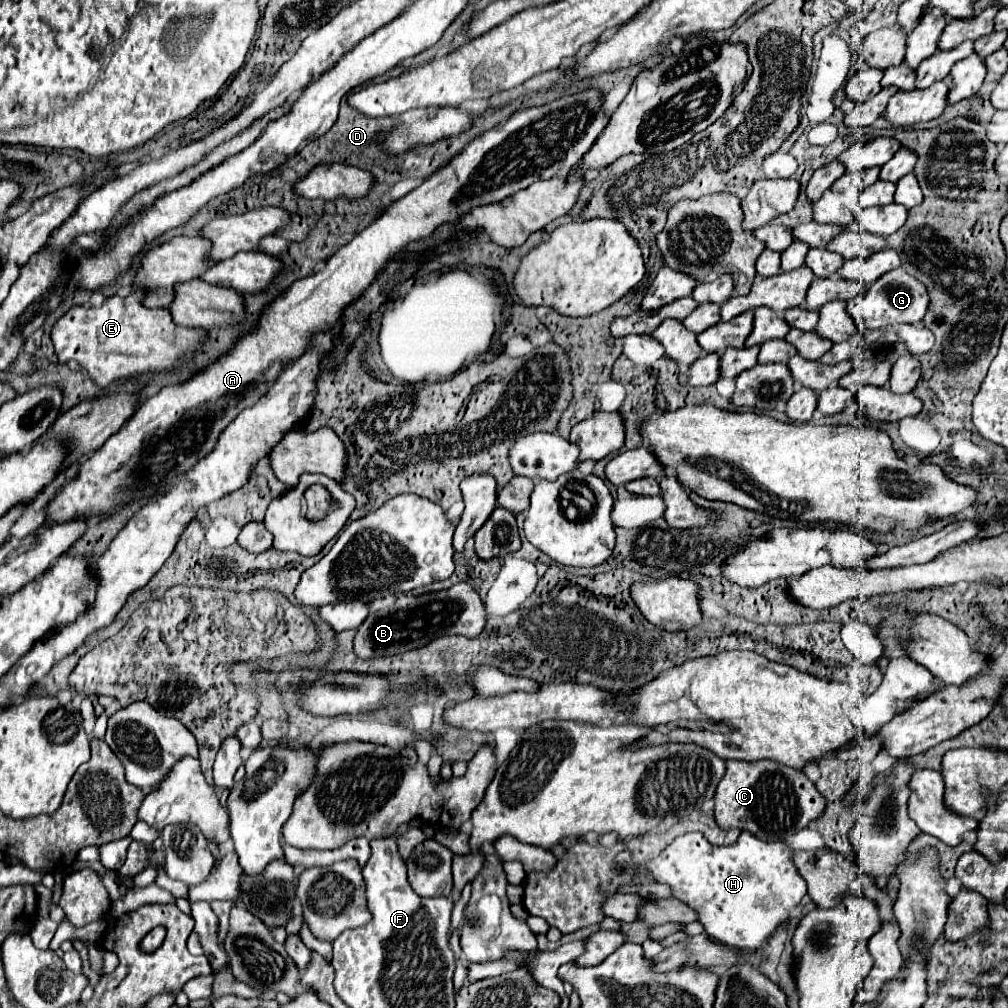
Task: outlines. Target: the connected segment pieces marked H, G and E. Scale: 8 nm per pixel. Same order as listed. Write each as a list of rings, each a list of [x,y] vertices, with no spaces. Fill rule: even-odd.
[[[742,831],[734,845],[716,847],[702,833],[686,833],[676,837],[658,857],[646,861],[644,873],[650,875],[656,883],[666,883],[672,889],[672,897],[680,903],[688,905],[696,911],[698,921],[704,927],[704,933],[726,947],[734,947],[738,951],[762,953],[768,937],[788,919],[792,907],[800,903],[806,895],[806,883],[794,871],[794,863],[790,863],[792,849],[784,841],[760,841],[748,831]]]
[[[900,267],[900,269],[894,269],[894,273],[886,273],[886,277],[882,277],[882,281],[876,281],[858,299],[850,301],[846,309],[856,323],[862,319],[866,329],[882,329],[882,327],[898,325],[898,323],[914,325],[914,323],[922,321],[922,317],[928,309],[928,297],[926,297],[926,289],[922,289],[922,285],[918,285],[918,281],[914,281],[914,277],[910,277]]]
[[[132,291],[126,299],[120,299],[118,295],[108,297],[100,307],[72,307],[52,329],[58,361],[78,361],[92,381],[106,389],[118,379],[174,367],[184,353],[204,343],[204,329],[174,325],[168,309],[146,309],[142,307],[142,297],[144,293]]]

